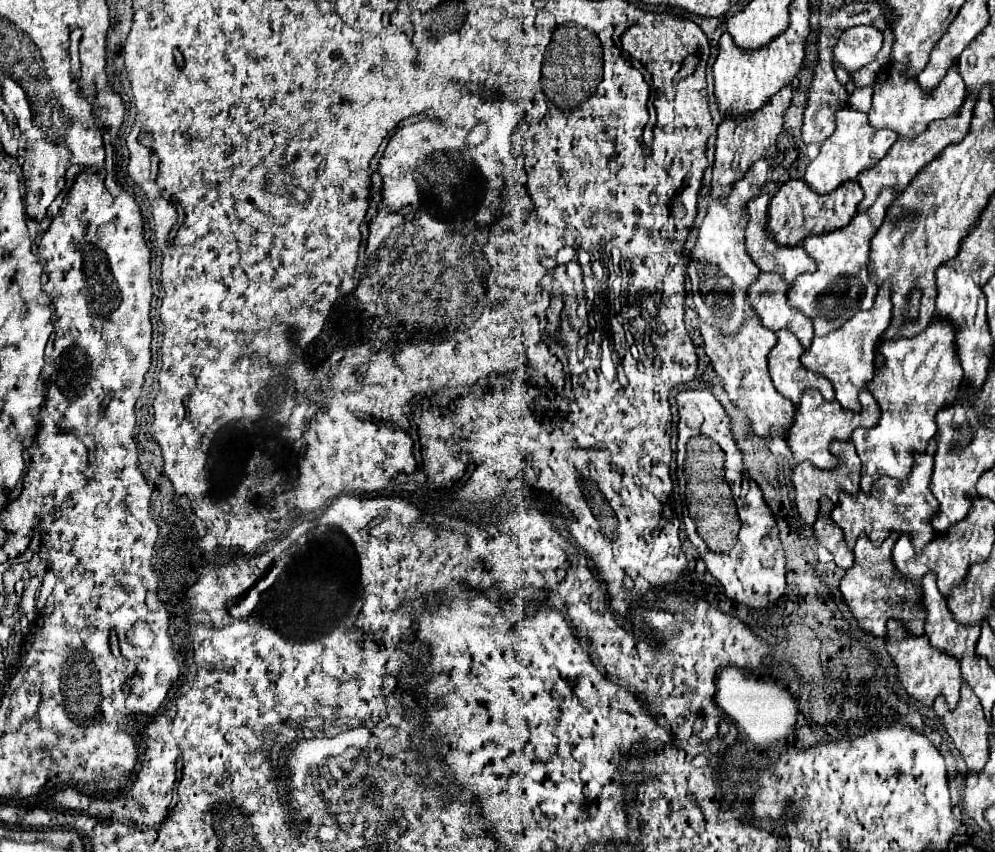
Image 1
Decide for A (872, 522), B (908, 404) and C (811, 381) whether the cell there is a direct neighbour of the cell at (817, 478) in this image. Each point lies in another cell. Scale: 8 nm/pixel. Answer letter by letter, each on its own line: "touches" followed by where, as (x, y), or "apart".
A: touches (844, 490)
B: touches (859, 460)
C: apart

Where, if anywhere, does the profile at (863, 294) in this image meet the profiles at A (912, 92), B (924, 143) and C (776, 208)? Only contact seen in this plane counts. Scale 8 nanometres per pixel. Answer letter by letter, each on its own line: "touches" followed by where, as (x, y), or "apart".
A: apart
B: touches (881, 191)
C: touches (832, 230)

